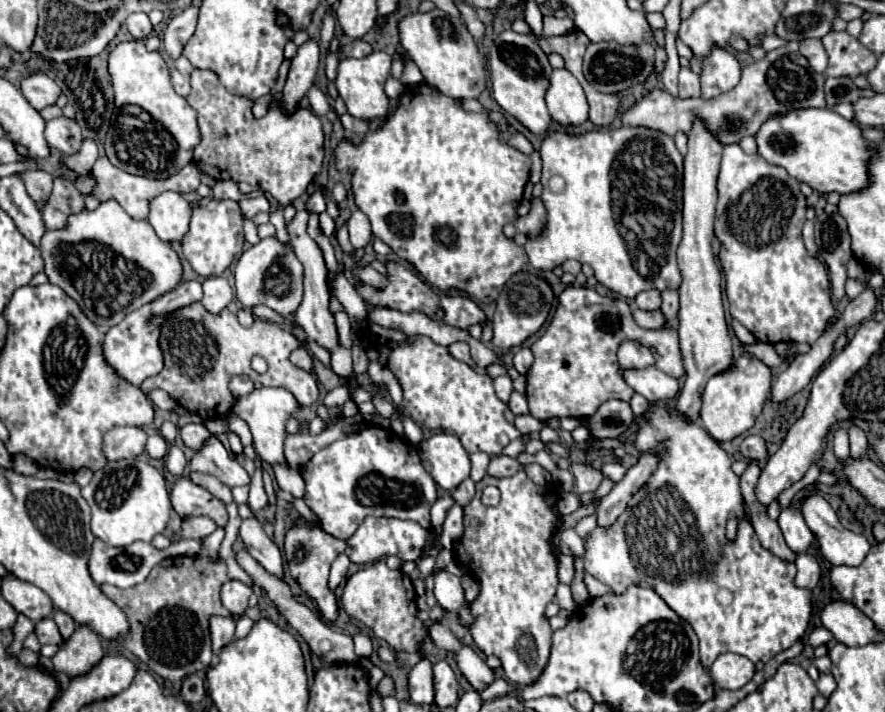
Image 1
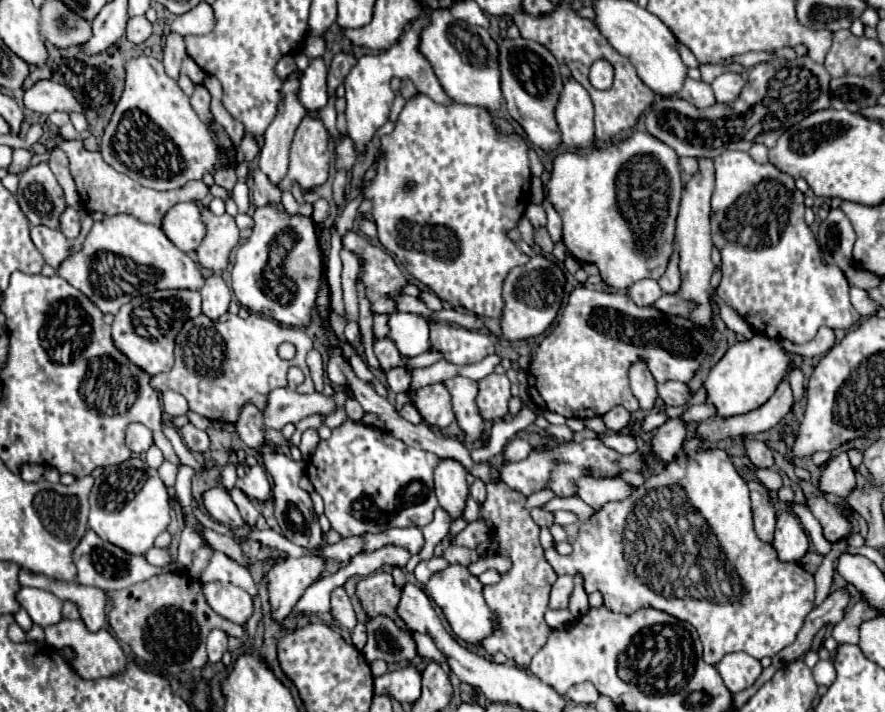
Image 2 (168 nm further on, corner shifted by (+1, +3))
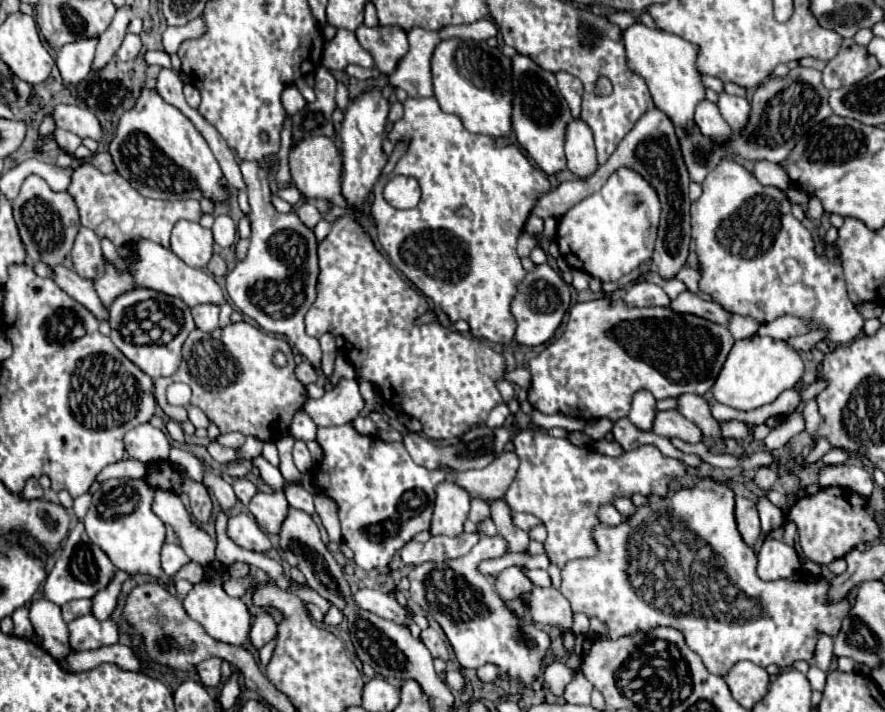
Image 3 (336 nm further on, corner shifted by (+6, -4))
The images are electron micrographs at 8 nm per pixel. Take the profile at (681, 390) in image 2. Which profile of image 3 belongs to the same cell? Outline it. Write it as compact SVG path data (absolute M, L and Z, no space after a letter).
M691 393L679 395L677 397L677 411L703 431L705 445L713 447L719 441L719 423L711 417L709 403L703 397L691 395Z

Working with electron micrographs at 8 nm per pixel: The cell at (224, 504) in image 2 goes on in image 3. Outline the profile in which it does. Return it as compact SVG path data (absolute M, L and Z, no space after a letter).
M245 513L229 517L227 535L229 535L229 539L233 539L243 549L265 553L271 547L267 535L261 529L257 529L257 521Z

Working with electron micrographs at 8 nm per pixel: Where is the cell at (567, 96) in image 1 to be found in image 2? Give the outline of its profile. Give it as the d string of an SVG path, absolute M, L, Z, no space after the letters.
M574 78L564 82L556 120L566 146L582 150L594 144L594 106L590 94Z

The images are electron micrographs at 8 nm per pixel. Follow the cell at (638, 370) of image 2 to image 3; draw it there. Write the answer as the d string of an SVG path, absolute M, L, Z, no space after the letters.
M641 389L633 395L633 403L631 403L631 411L629 411L629 421L641 429L641 431L649 431L651 425L653 425L653 419L657 415L657 409L655 409L655 397Z

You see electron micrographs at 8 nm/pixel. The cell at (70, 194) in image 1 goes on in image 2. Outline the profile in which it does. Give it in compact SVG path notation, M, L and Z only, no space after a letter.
M66 208L66 212L60 218L60 232L64 232L64 236L68 240L74 240L80 234L80 216L74 208Z

